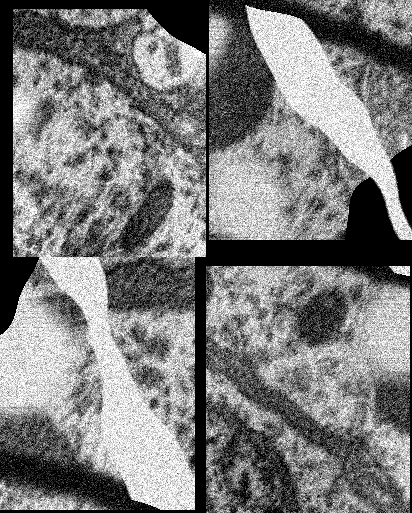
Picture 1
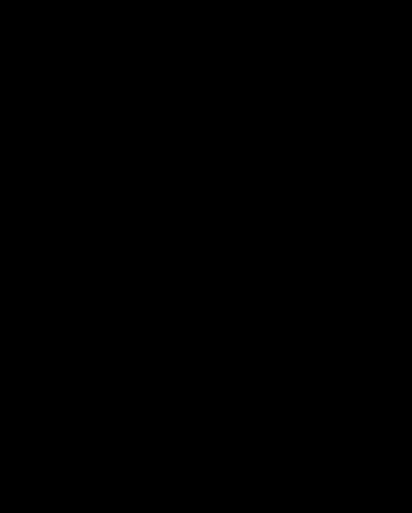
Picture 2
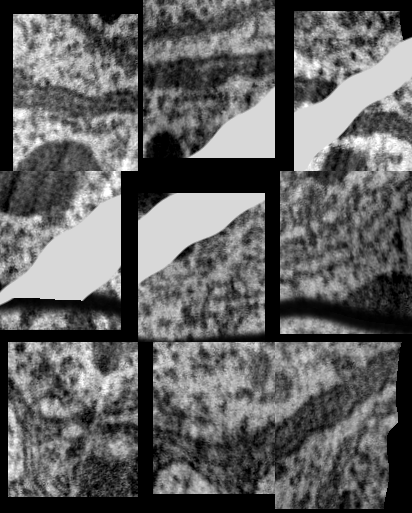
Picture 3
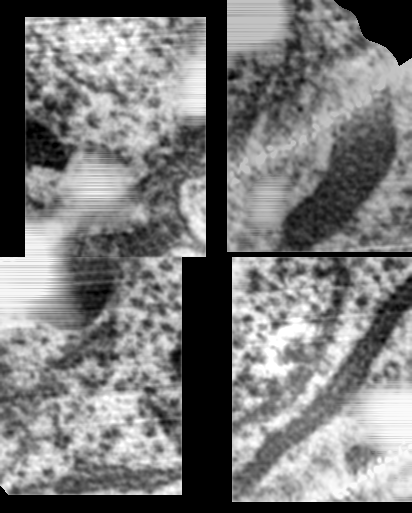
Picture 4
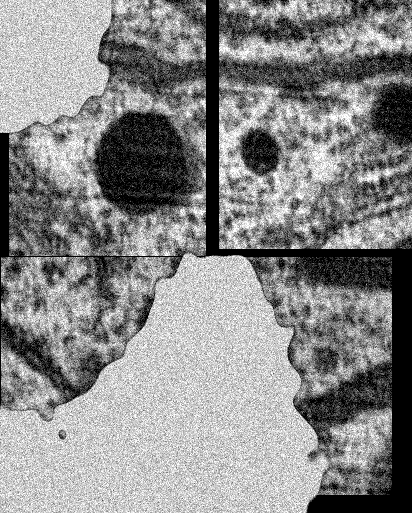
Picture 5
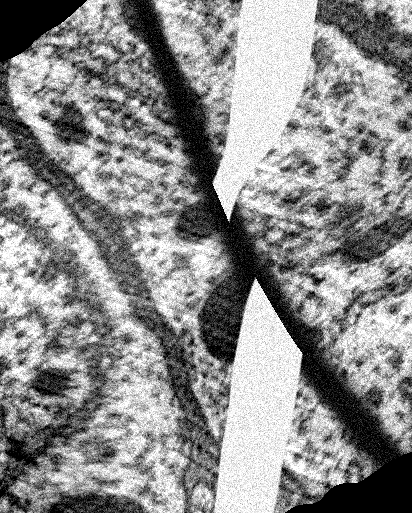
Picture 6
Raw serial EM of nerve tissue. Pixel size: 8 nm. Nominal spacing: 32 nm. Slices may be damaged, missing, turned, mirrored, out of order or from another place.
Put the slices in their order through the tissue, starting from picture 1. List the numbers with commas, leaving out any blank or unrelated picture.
1, 5, 3, 6, 4

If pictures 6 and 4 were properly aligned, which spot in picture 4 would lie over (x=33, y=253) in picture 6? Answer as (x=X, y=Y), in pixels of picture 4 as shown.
(x=304, y=335)

